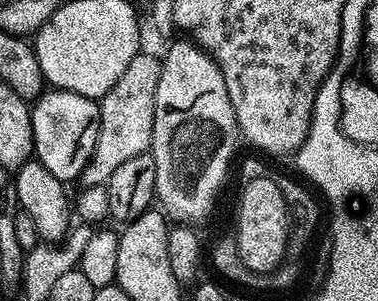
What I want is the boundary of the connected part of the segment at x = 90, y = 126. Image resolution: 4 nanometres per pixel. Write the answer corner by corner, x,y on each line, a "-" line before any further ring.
46,89
33,100
30,116
37,162
42,163
52,177
77,180
96,149
96,137
100,133
98,103
80,93

